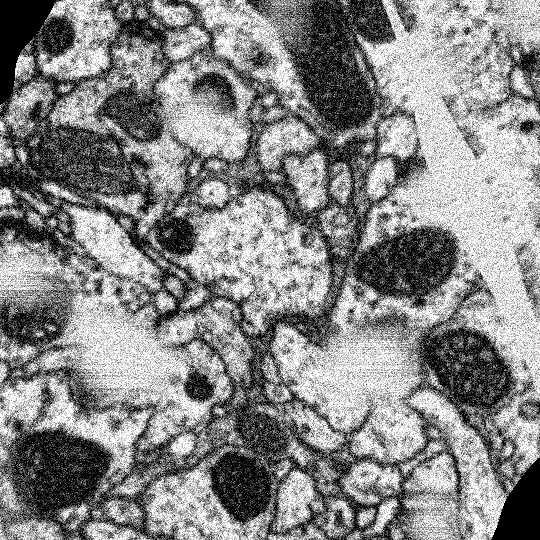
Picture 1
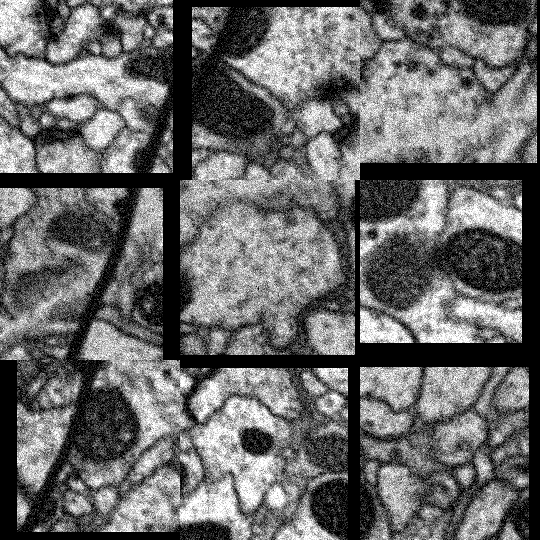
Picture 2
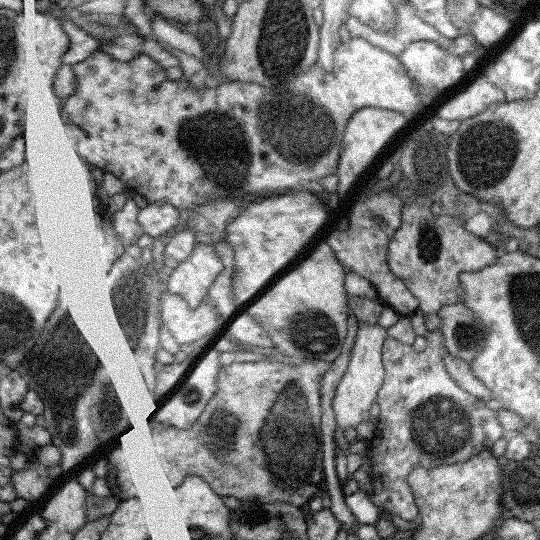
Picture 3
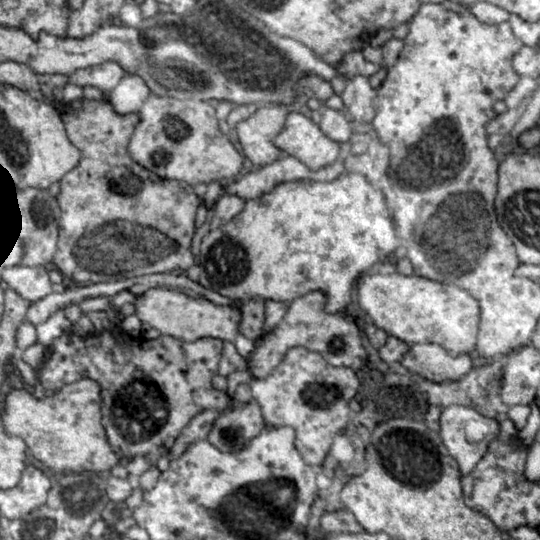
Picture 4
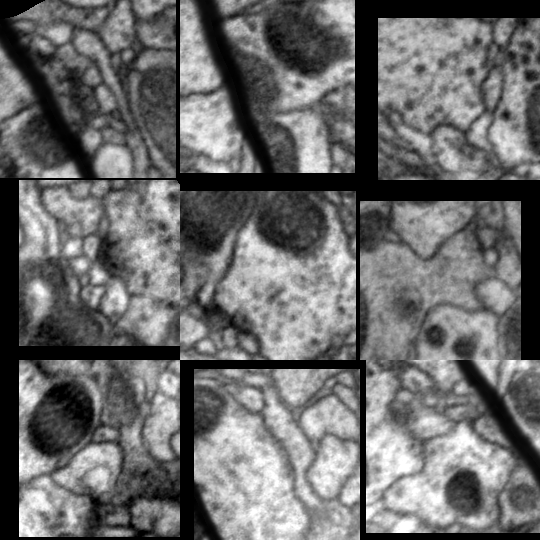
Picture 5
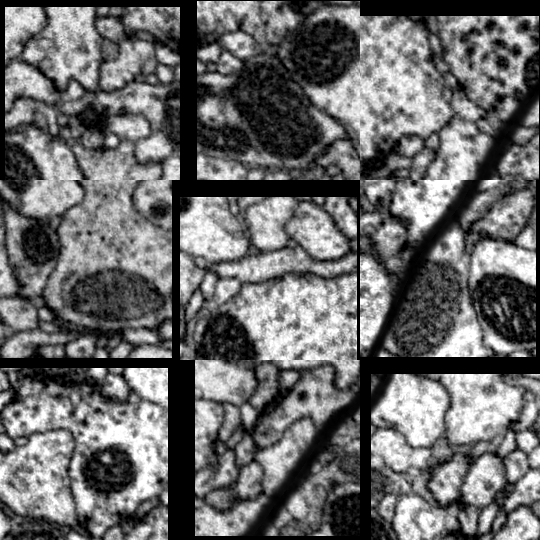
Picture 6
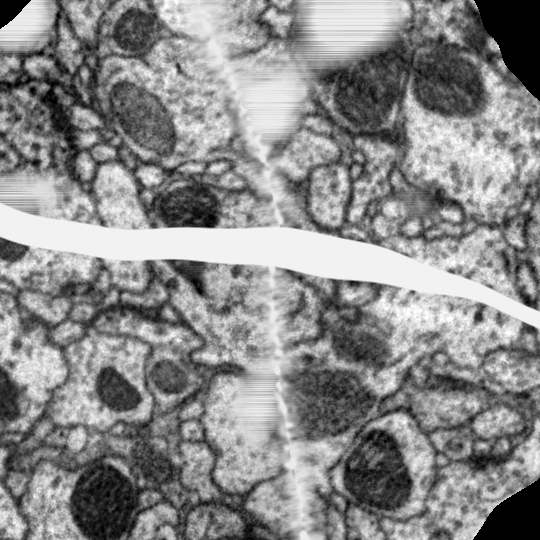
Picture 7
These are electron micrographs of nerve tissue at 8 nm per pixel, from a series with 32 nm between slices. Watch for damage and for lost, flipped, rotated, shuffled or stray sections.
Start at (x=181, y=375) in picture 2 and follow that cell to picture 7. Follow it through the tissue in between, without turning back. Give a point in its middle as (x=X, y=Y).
(x=112, y=300)

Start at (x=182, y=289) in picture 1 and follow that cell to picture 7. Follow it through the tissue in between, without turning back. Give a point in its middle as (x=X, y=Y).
(x=158, y=296)

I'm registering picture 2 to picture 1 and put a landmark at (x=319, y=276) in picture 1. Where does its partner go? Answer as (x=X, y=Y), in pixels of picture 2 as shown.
(x=321, y=246)

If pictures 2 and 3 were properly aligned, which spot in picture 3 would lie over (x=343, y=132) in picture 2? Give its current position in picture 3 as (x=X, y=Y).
(x=139, y=199)

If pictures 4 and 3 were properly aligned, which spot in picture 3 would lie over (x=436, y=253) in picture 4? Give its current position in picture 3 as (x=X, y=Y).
(x=313, y=149)

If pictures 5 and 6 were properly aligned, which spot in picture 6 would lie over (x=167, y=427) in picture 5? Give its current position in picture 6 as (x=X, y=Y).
(x=398, y=445)

